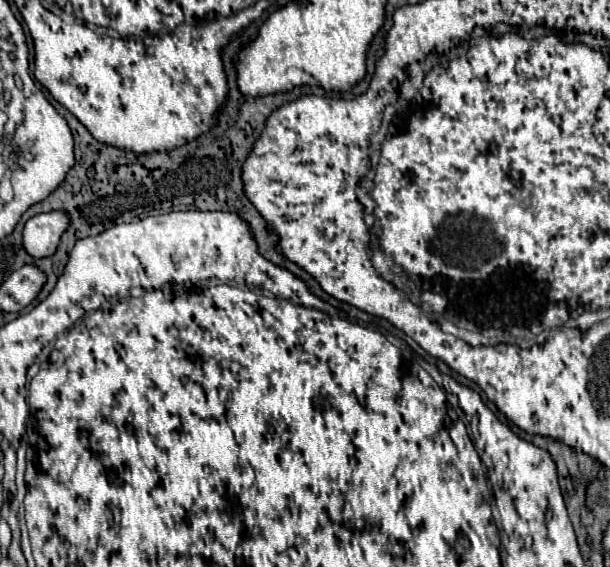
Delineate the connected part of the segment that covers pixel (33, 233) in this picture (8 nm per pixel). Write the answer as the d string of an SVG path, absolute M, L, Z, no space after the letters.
M66 211L38 213L26 221L24 247L36 259L50 257L54 255L60 237L68 227L70 227L70 215Z

